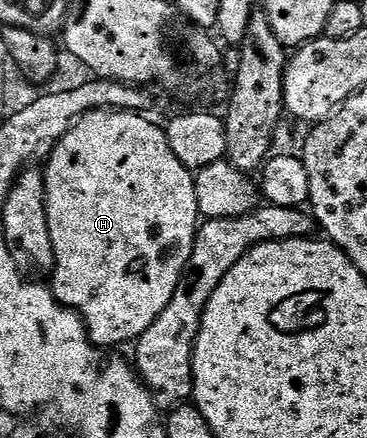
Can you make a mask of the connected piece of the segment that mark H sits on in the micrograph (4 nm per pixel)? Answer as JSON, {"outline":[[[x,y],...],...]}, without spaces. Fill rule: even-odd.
{"outline":[[[91,110],[83,114],[70,127],[67,134],[54,147],[54,151],[50,153],[44,166],[48,232],[52,236],[52,248],[54,249],[55,267],[52,271],[54,296],[63,307],[81,314],[91,343],[99,348],[118,346],[121,342],[133,343],[148,328],[152,328],[152,324],[162,315],[164,308],[168,308],[176,288],[182,282],[186,265],[189,264],[192,256],[194,237],[198,235],[200,225],[196,188],[194,187],[195,175],[187,166],[180,164],[180,160],[176,160],[176,152],[172,152],[172,148],[168,144],[165,129],[142,117],[146,116],[128,110]]]}

